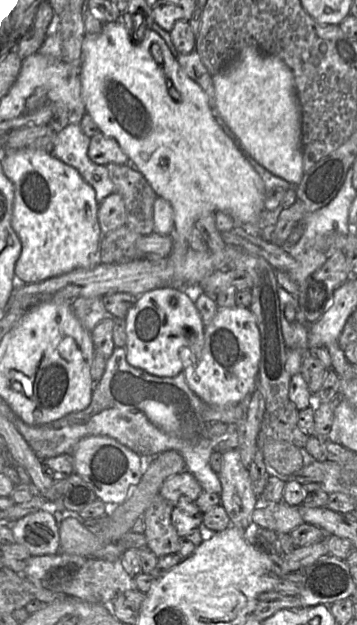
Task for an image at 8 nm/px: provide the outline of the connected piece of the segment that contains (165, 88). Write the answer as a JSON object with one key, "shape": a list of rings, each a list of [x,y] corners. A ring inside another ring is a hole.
{"shape":[[[123,22],[103,24],[99,32],[83,39],[79,75],[85,110],[99,131],[117,141],[156,195],[172,206],[171,261],[183,261],[189,251],[187,238],[190,229],[202,216],[224,211],[234,218],[237,225],[246,225],[255,222],[265,212],[265,190],[260,176],[217,123],[203,89],[186,75],[157,32],[147,28],[140,39],[134,40]]]}

